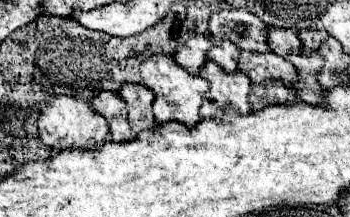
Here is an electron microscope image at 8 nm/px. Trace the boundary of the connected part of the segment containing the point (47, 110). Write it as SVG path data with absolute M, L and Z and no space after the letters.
M56 97L50 103L42 103L38 117L40 139L44 139L46 147L68 149L68 147L96 147L104 145L108 139L108 123L102 115L98 115L88 103L72 99L72 97Z

